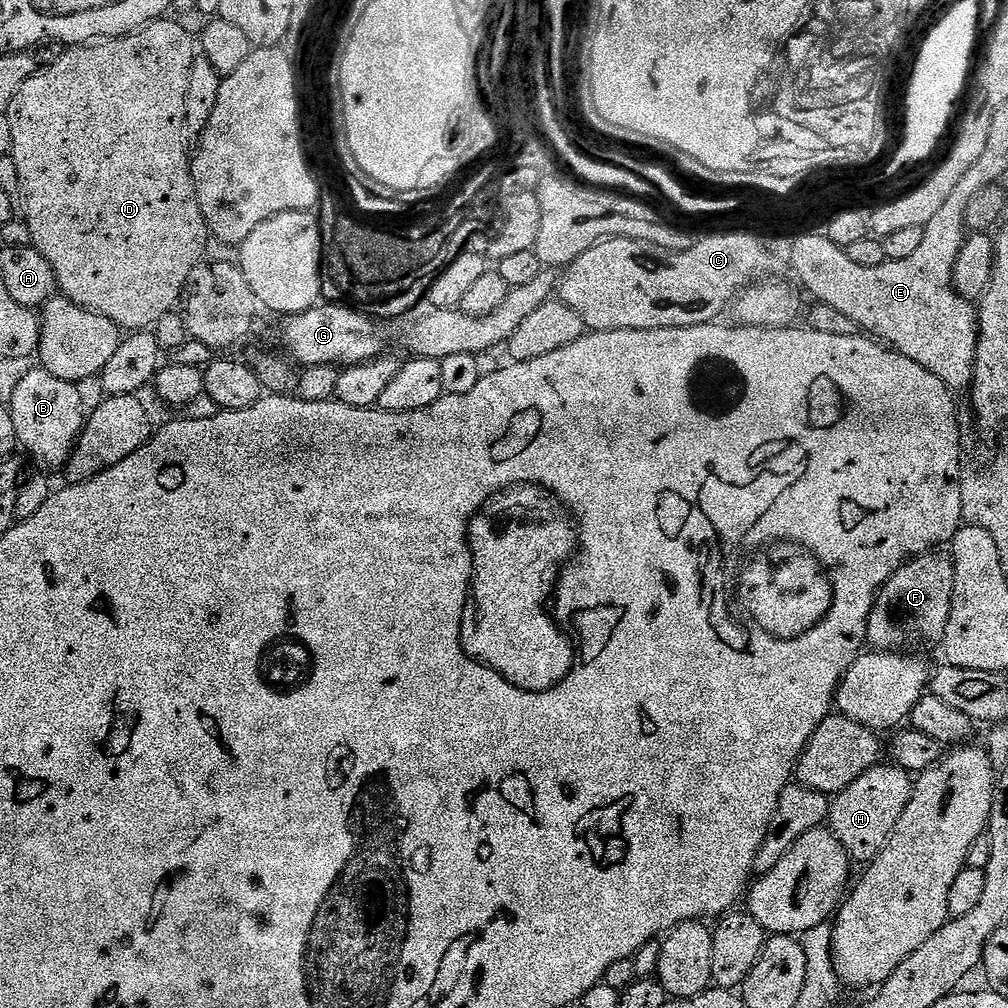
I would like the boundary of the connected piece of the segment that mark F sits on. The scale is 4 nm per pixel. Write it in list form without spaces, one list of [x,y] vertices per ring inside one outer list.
[[[929,550],[923,556],[913,556],[880,587],[868,619],[867,643],[873,649],[904,654],[909,650],[920,650],[916,648],[923,644],[939,645],[943,641],[954,598],[954,566],[947,555],[939,556],[940,554],[939,551]]]

